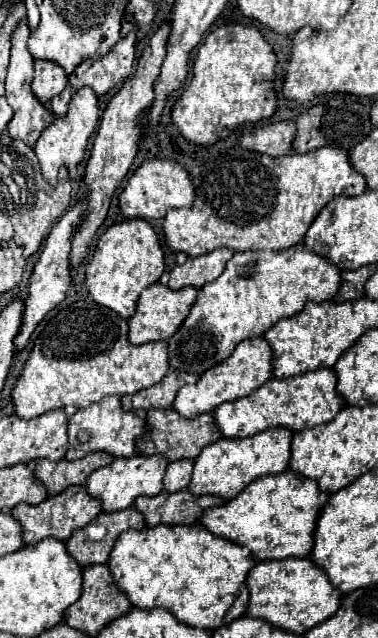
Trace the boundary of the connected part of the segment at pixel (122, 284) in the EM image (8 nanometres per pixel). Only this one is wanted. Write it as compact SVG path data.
M126 219L108 227L96 245L94 257L86 265L86 285L98 305L110 307L124 319L130 319L136 311L140 293L158 283L164 273L164 253L156 231L142 219Z

